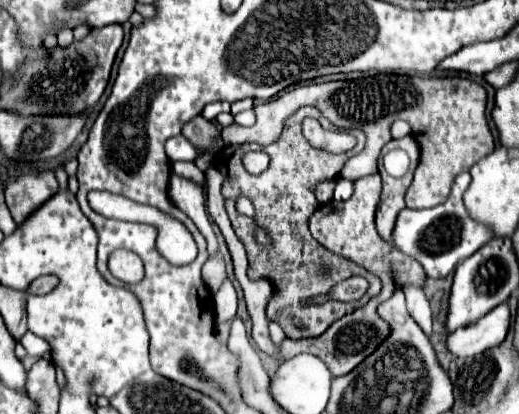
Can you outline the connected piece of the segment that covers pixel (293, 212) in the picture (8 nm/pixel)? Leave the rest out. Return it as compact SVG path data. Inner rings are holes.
M305 106L305 108L299 108L293 116L287 118L279 140L275 140L273 144L269 144L265 148L261 148L259 144L225 146L213 158L213 166L227 178L223 182L225 208L227 208L227 214L231 218L235 234L239 236L239 240L247 248L247 258L249 258L249 272L247 274L267 278L275 286L273 294L269 298L269 320L275 320L283 328L283 332L289 338L295 338L295 340L297 338L321 336L335 320L339 320L341 316L351 314L353 310L361 308L365 302L369 302L373 296L377 296L381 292L381 280L377 276L373 276L365 268L357 266L355 262L339 258L337 254L323 248L317 240L313 240L313 236L307 228L307 220L311 218L311 214L319 206L319 200L315 198L315 186L321 184L323 180L333 180L341 172L345 160L363 150L365 134L359 132L359 130L353 130L353 136L357 138L357 146L351 152L343 152L343 154L325 152L325 150L313 148L301 132L301 124L307 116L309 118L321 118L323 128L335 130L327 120L323 120L323 116L319 114L317 108ZM249 150L263 150L271 156L269 168L259 176L249 174L241 164L241 156ZM241 194L247 196L253 202L253 206L257 210L255 222L253 222L253 218L247 218L247 216L237 212L235 204L237 204L237 198ZM255 224L261 224L271 234L275 234L275 248L261 250L259 246L255 246L255 234L253 234ZM351 276L363 276L369 282L369 290L365 292L363 298L359 298L355 302L333 302L333 300L329 300L325 304L315 304L315 306L303 304L305 298L327 294L337 280L351 278Z

